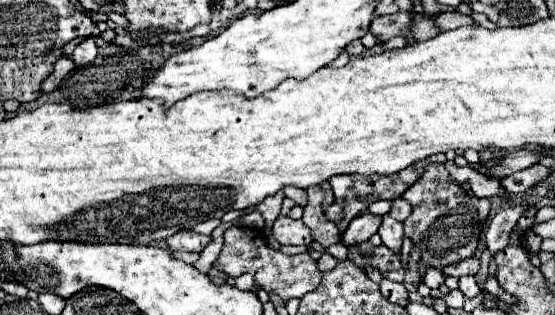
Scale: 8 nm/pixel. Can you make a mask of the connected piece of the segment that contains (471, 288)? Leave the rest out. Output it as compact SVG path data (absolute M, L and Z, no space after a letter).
M462 276L460 278L460 290L464 292L464 298L474 298L474 296L478 296L482 292L472 276Z

